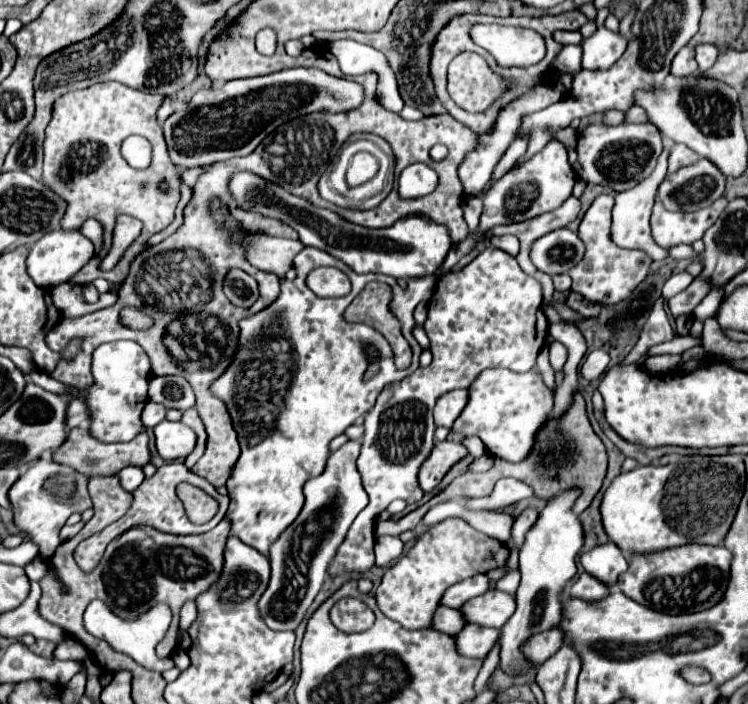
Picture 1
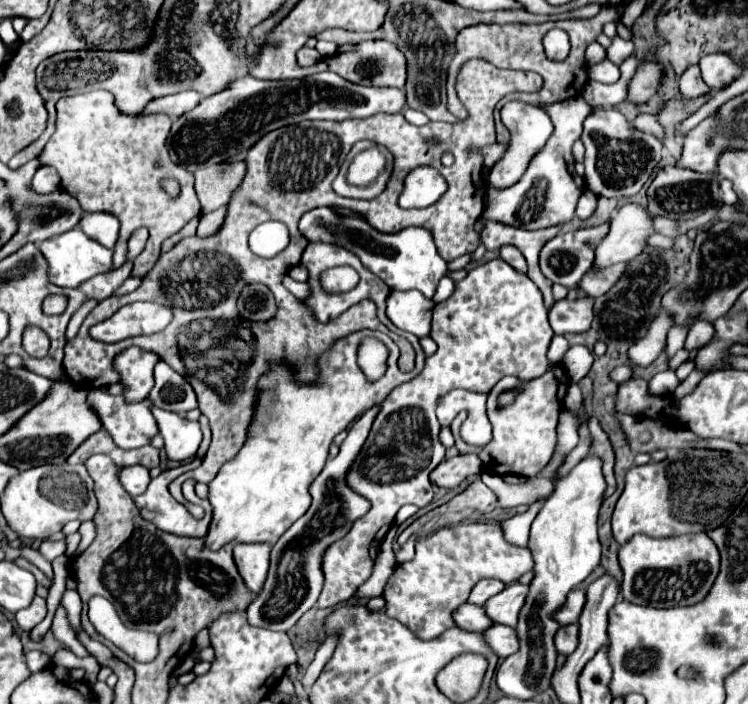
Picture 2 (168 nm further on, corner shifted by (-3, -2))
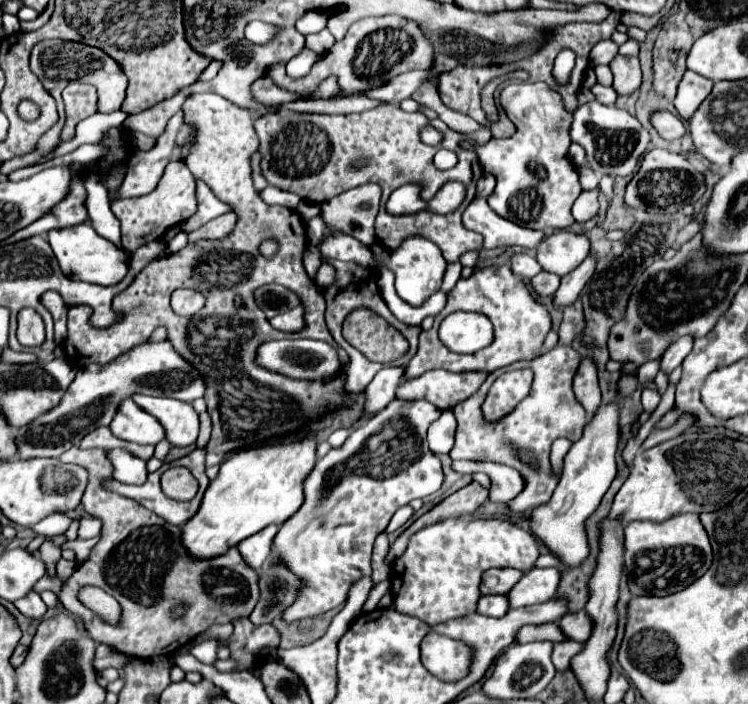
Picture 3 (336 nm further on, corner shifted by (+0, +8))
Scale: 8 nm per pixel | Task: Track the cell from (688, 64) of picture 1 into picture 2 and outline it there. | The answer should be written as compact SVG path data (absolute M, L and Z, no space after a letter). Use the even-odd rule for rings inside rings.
M689 65L681 77L679 77L679 89L681 89L681 95L683 97L699 97L699 95L705 95L709 93L711 89L703 83L701 79L701 71L699 71L699 65Z

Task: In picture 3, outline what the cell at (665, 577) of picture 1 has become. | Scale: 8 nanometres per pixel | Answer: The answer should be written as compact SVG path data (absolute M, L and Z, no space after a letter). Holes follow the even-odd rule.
M684 513L662 523L632 521L624 527L624 561L632 597L672 595L702 577L712 563L712 547L698 513Z

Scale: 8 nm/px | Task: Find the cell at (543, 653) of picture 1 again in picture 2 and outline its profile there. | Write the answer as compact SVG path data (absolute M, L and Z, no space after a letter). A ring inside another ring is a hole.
M563 625L555 633L555 649L559 655L569 655L577 647L577 633L579 625Z

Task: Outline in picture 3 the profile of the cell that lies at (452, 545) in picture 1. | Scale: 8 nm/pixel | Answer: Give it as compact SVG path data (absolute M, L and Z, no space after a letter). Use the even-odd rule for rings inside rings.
M448 519L440 521L436 525L430 525L428 529L422 529L420 533L414 533L410 537L406 553L396 561L390 569L390 583L392 583L392 597L396 611L418 617L420 621L428 621L428 625L438 625L440 621L464 617L476 611L480 593L480 579L482 573L490 567L514 567L520 571L530 571L538 559L538 539L532 537L530 531L524 531L516 527L510 521L502 519Z

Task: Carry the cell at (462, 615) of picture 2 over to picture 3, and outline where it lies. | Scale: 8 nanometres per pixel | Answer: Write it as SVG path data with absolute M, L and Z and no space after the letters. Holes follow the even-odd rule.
M484 595L478 605L478 613L488 617L504 617L508 609L510 609L510 603L506 595Z

